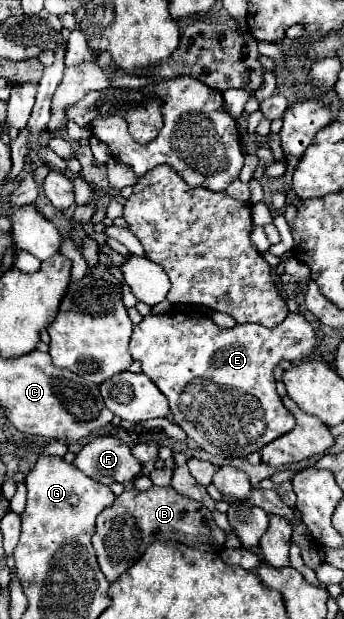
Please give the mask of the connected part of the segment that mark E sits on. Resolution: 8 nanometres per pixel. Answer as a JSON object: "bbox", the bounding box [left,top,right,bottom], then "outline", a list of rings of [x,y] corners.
{"bbox":[129,311,315,457],"outline":[[[299,311],[289,313],[285,321],[273,329],[257,323],[223,329],[215,325],[211,317],[199,313],[165,313],[147,315],[139,325],[133,327],[129,353],[135,361],[141,361],[143,373],[169,399],[173,419],[187,433],[187,437],[197,441],[207,453],[219,457],[247,457],[249,453],[261,451],[263,445],[275,441],[295,427],[293,415],[279,399],[274,369],[283,359],[301,361],[311,357],[315,347],[315,331]]]}

